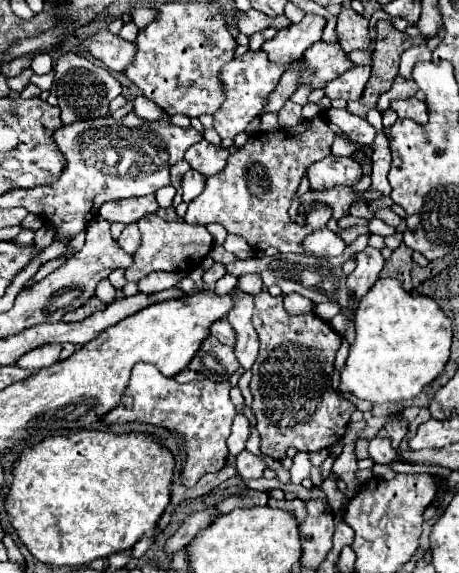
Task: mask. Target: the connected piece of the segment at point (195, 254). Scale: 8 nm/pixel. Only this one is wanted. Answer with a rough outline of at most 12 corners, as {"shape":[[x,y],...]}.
{"shape":[[172,206],[138,226],[142,244],[128,282],[150,272],[190,272],[214,246]]}

